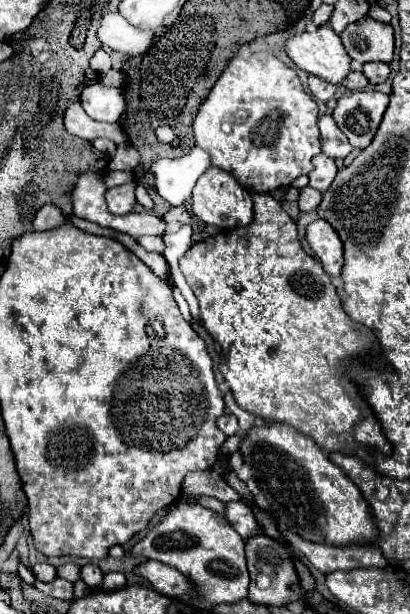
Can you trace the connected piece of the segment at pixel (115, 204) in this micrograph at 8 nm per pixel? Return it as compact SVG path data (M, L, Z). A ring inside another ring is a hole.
M128 182L122 186L114 186L106 192L106 202L108 202L108 210L112 214L124 216L130 214L132 208L136 206L136 182Z

